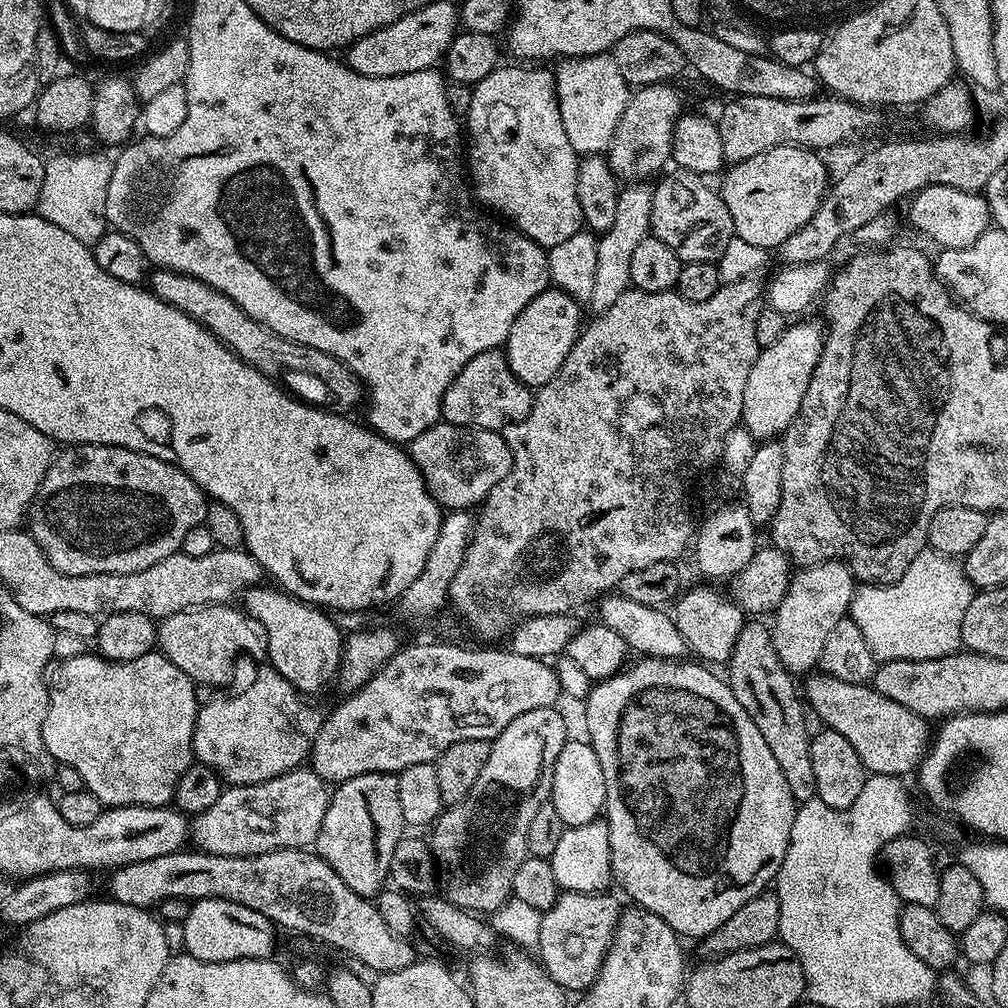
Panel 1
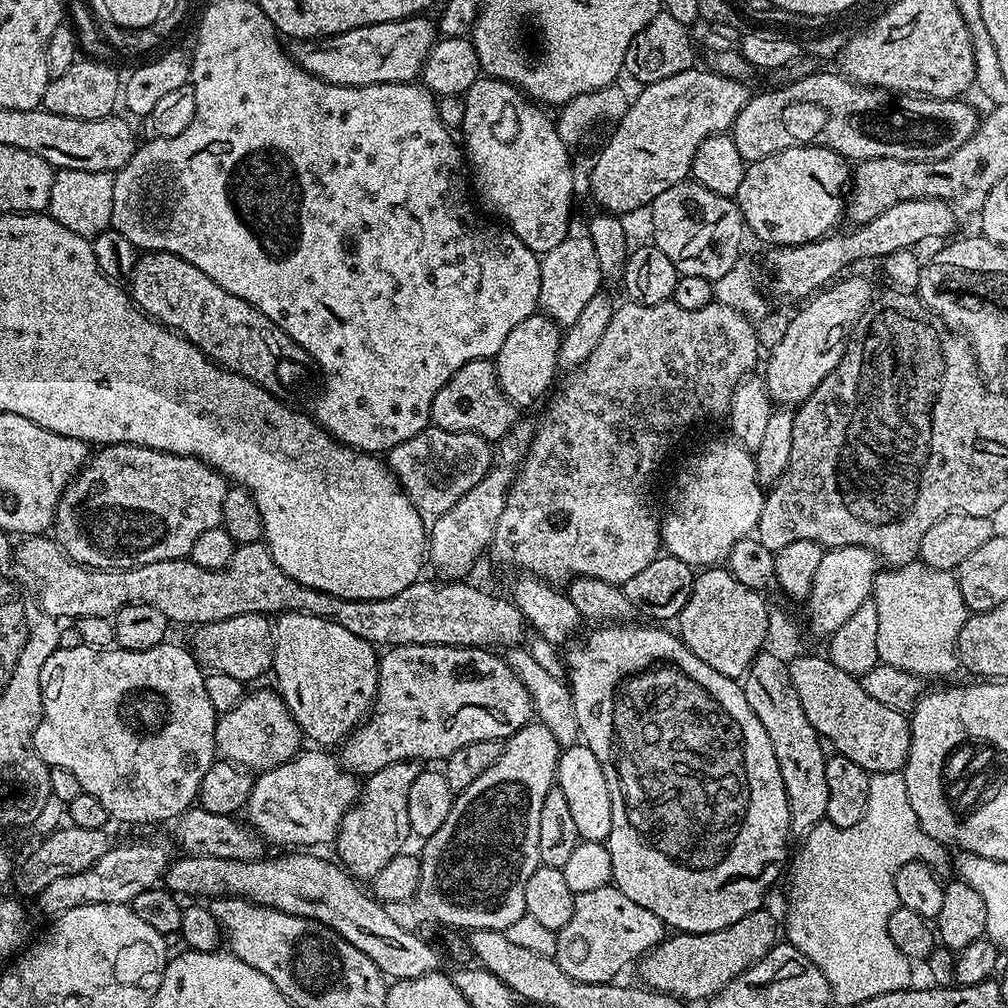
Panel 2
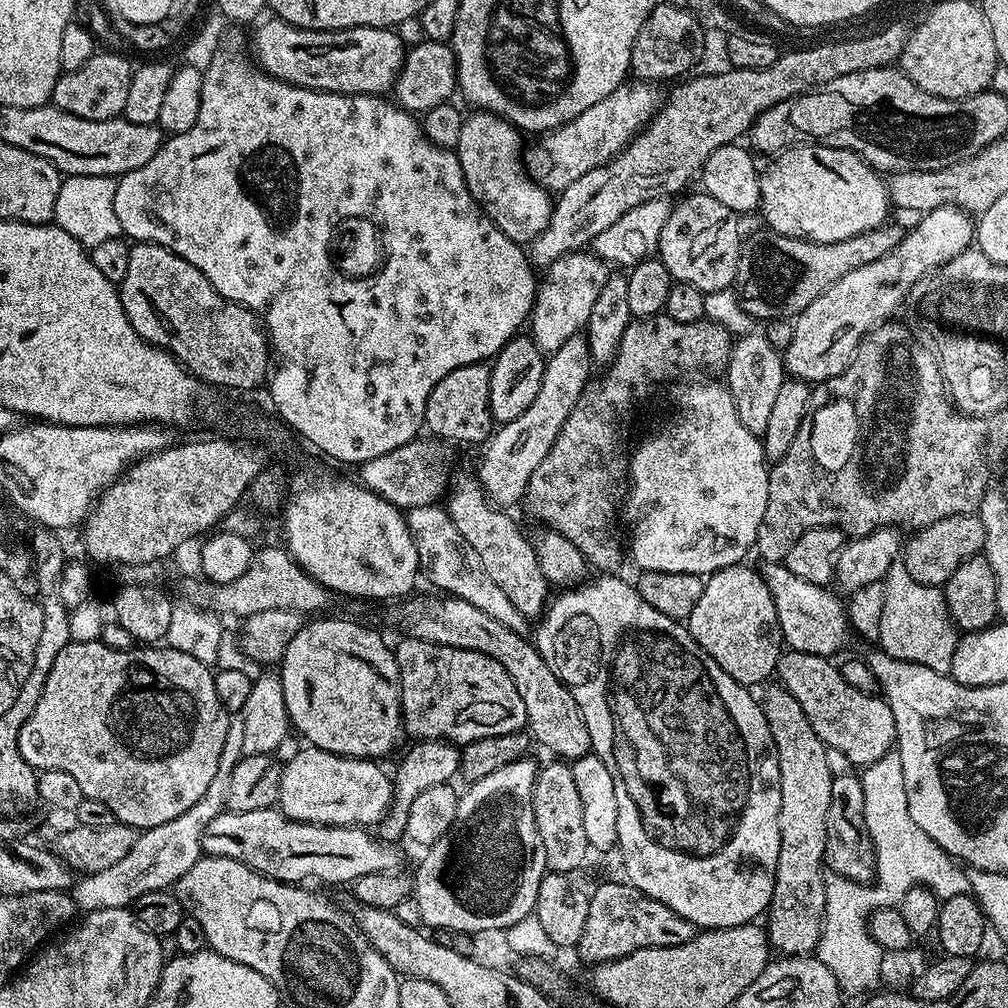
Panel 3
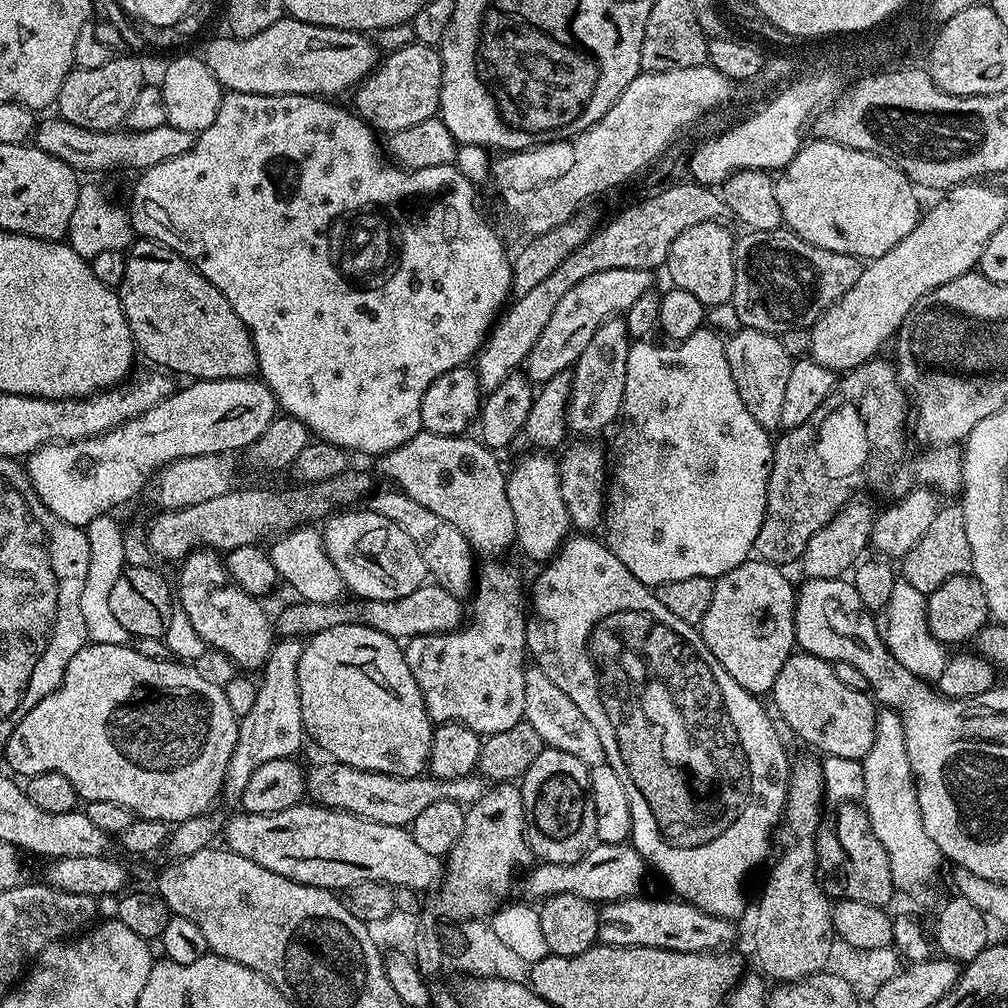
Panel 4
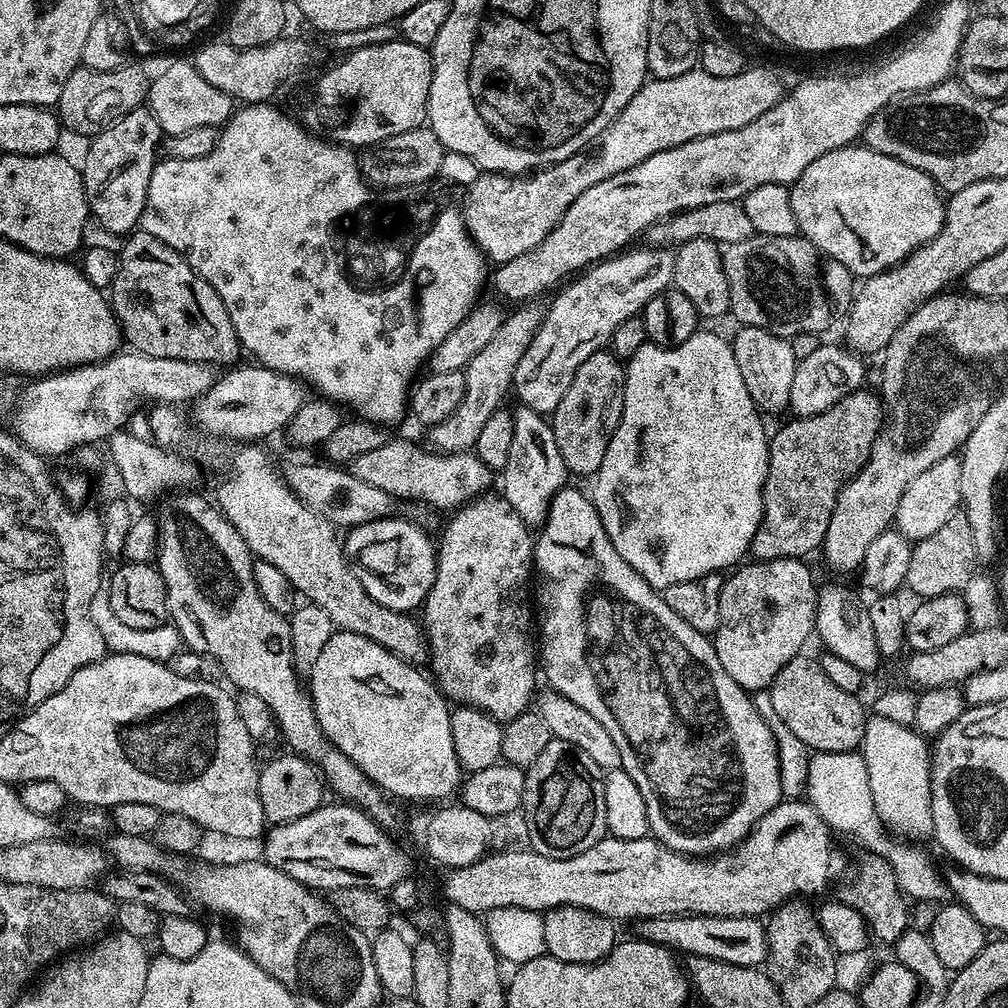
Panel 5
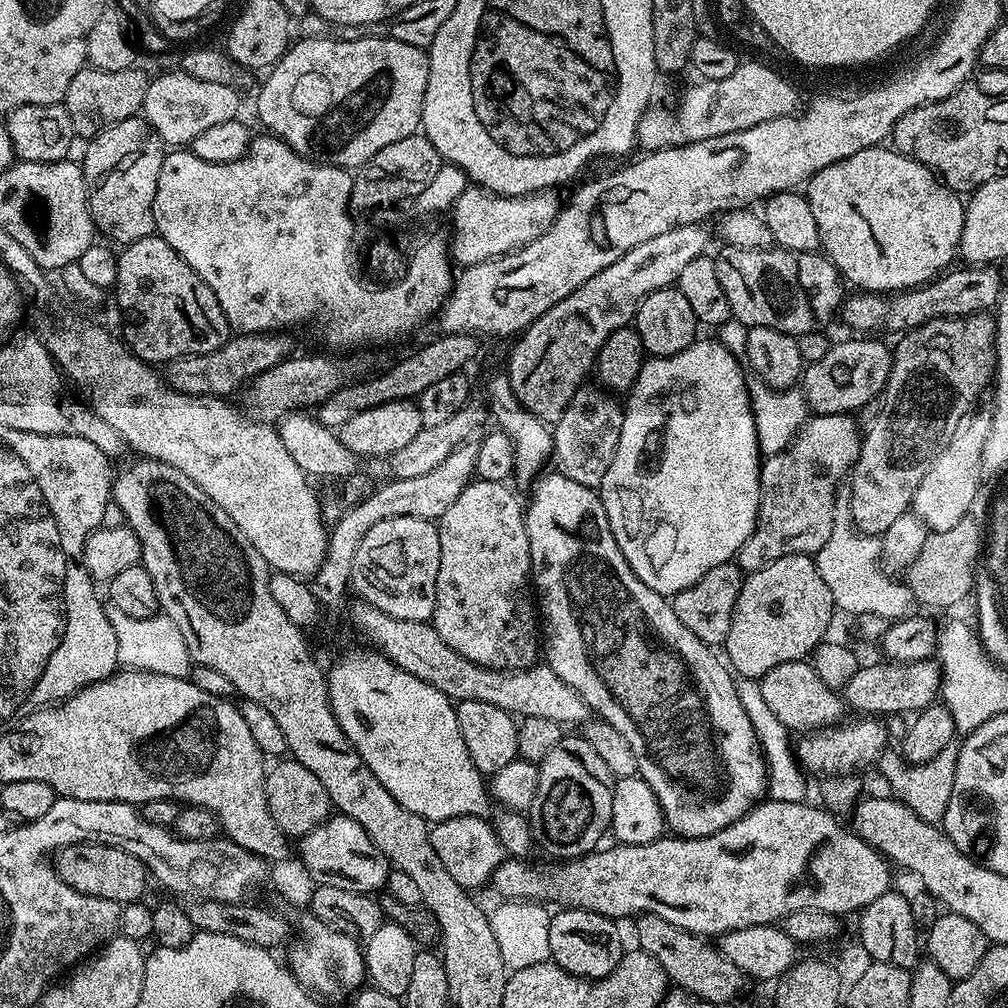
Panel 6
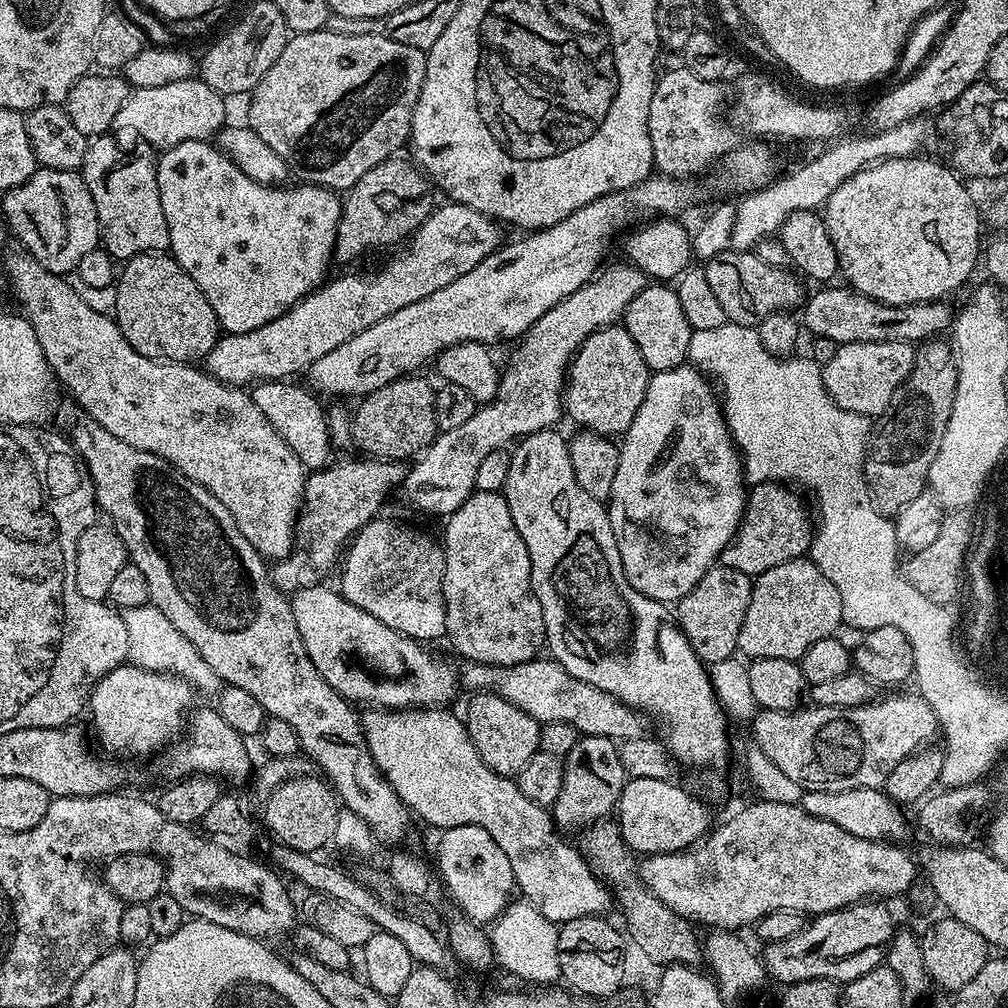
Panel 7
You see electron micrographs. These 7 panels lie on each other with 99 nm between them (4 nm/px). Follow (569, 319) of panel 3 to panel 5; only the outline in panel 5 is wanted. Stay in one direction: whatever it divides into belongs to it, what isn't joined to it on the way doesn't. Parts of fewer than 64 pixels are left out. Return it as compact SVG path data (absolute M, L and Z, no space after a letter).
M664 246L643 247L633 247L591 265L571 282L565 283L551 297L552 305L547 305L542 326L538 334L534 334L534 342L530 342L526 354L522 354L522 362L518 362L518 370L512 379L514 392L520 395L519 403L523 407L533 408L535 412L541 414L551 414L558 406L558 402L562 402L562 394L570 390L570 382L574 382L578 366L582 366L582 362L586 362L590 354L601 351L611 341L614 330L622 326L622 322L626 322L632 316L640 316L646 302L650 302L650 298L654 298L672 284L676 262L675 251Z

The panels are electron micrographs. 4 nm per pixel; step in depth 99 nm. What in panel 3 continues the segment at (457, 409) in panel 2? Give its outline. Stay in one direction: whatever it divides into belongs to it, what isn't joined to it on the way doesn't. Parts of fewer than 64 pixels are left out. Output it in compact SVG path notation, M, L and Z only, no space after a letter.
M487 363L467 364L442 378L430 398L426 398L424 428L433 437L445 442L457 440L460 444L483 445L494 431L494 421L490 410L490 378L492 373Z

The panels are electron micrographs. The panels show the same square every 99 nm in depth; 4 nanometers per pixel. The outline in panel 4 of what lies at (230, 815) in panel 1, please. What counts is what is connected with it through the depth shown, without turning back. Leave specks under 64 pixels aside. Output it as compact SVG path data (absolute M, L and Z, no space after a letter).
M335 762L327 763L307 769L307 795L324 808L337 808L339 812L349 812L370 822L382 822L386 826L411 826L414 818L418 818L418 814L422 814L422 810L426 810L426 806L431 806L434 802L453 800L456 804L469 806L483 800L486 795L485 781L476 774L453 780L438 780L431 774L409 778L358 770L354 766Z

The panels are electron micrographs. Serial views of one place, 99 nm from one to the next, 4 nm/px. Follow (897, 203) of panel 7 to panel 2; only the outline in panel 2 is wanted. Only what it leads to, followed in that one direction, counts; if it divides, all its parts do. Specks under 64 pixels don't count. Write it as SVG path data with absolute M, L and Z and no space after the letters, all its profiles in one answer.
M814 145L801 148L787 148L770 154L761 160L751 161L744 169L742 186L738 186L735 201L744 216L747 231L752 232L768 246L786 244L809 244L829 235L846 212L846 189L850 184L850 164L844 157L829 148Z

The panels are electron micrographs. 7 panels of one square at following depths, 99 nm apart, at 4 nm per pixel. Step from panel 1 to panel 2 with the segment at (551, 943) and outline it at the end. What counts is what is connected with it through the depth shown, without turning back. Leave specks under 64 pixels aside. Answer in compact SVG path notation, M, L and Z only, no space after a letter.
M607 886L602 889L590 890L575 897L573 902L573 914L570 920L556 932L555 962L578 982L604 983L615 981L616 975L627 966L628 963L639 961L649 950L656 947L665 939L666 926L658 918L658 914L650 914L646 906L638 906L638 902L622 894L615 886Z

